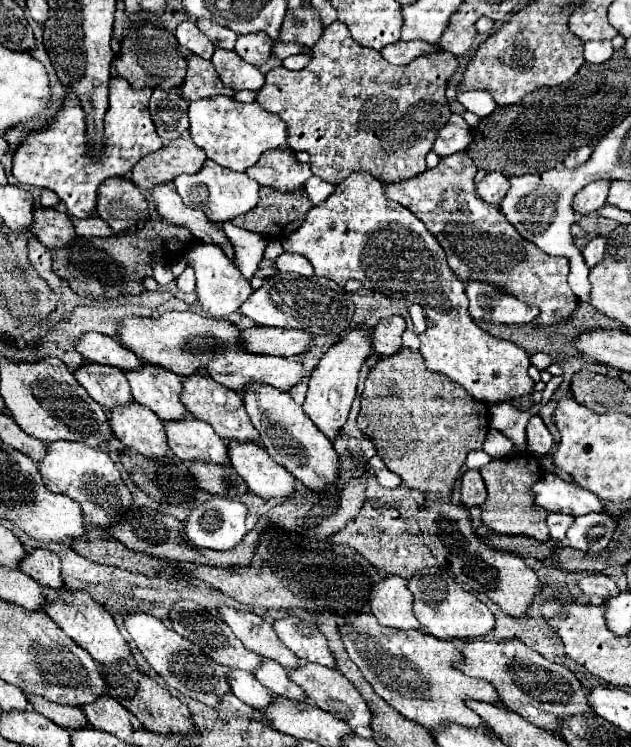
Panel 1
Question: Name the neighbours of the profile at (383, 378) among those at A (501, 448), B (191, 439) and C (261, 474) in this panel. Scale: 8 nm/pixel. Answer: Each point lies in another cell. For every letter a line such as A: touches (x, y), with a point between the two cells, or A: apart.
A: touches (484, 438)
B: apart
C: apart

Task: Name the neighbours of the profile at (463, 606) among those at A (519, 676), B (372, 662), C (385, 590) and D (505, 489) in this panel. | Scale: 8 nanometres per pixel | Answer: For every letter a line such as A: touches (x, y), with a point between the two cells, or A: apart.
A: touches (472, 639)
B: touches (434, 635)
C: touches (412, 605)
D: apart

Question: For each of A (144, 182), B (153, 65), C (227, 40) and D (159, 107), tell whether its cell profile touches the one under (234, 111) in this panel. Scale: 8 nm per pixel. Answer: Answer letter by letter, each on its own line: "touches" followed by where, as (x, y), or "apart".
A: touches (197, 145)
B: apart
C: apart
D: touches (188, 115)

